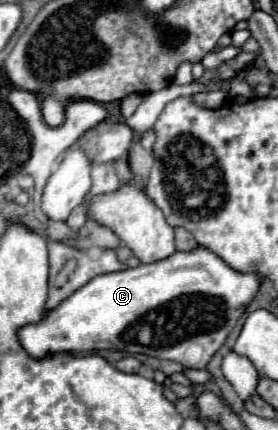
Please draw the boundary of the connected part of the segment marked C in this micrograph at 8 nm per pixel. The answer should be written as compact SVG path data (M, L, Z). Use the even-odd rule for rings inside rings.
M204 247L190 253L176 251L164 261L94 277L38 323L20 327L18 343L34 359L54 353L118 349L130 355L144 353L170 359L188 369L206 369L238 317L254 299L258 287L258 275L230 269L218 255Z

